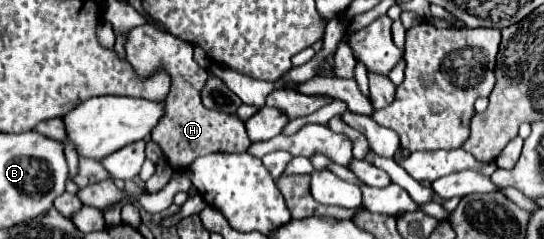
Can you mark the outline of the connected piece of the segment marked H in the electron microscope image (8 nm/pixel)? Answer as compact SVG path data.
M137 26L121 34L125 38L127 60L139 76L151 76L159 68L171 78L169 94L165 96L165 116L151 132L151 140L161 144L167 162L175 170L187 168L197 156L211 152L245 152L251 144L245 132L245 124L233 114L211 112L201 104L201 88L205 86L207 72L193 60L193 46L185 40L177 40L169 32L159 32L153 26Z

